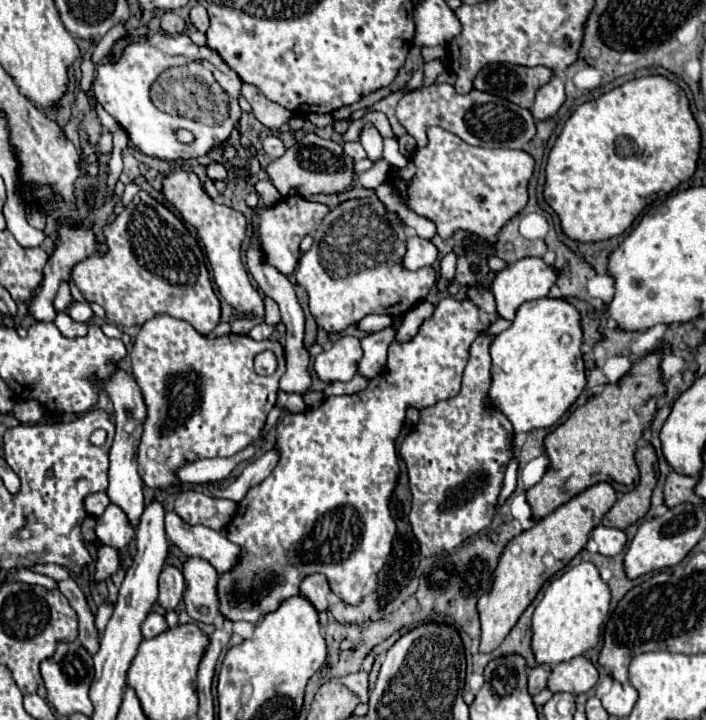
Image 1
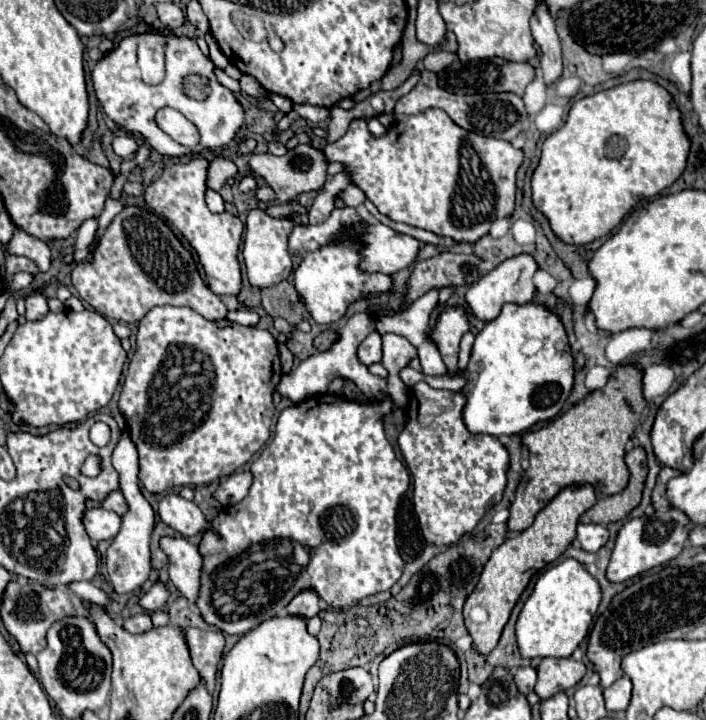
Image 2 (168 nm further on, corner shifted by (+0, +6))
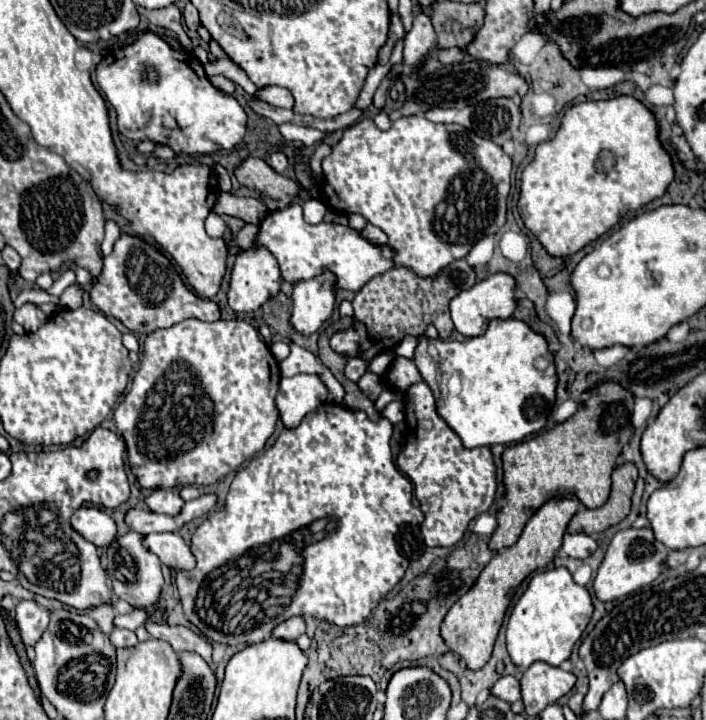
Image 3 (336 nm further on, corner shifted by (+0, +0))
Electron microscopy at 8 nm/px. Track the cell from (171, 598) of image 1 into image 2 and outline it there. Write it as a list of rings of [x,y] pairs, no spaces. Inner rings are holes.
[[[157,582],[151,590],[147,590],[147,592],[139,598],[139,606],[141,606],[147,614],[151,614],[151,612],[163,608],[163,604],[167,602],[167,596],[169,596],[167,588],[165,588],[161,582]]]

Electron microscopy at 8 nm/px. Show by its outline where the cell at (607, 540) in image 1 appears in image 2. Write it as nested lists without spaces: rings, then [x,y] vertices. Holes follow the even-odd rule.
[[[579,524],[577,526],[577,542],[585,552],[597,552],[601,546],[605,546],[609,538],[609,532],[601,524]]]

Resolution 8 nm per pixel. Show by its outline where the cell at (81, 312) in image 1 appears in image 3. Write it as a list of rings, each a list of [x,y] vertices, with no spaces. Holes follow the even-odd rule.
[[[73,284],[61,294],[59,306],[65,310],[77,310],[81,306],[81,302],[83,302],[83,290],[77,284]]]

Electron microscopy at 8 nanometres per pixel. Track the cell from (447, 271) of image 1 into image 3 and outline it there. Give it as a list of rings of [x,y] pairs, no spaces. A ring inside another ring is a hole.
[[[495,318],[489,324],[485,334],[481,334],[477,338],[469,338],[465,342],[439,340],[439,338],[431,340],[427,336],[419,336],[413,360],[415,360],[423,380],[429,384],[429,388],[433,390],[433,394],[437,398],[439,414],[445,418],[445,422],[451,426],[451,430],[457,432],[457,436],[463,440],[465,448],[477,448],[477,446],[521,442],[523,438],[543,430],[549,424],[551,410],[555,408],[555,390],[557,390],[559,378],[555,372],[555,364],[549,364],[549,368],[545,372],[539,372],[533,366],[537,356],[553,358],[545,336],[537,334],[523,320]]]

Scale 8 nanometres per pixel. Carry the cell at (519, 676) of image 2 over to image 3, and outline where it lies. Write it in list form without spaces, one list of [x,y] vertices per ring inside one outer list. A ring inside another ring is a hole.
[[[501,676],[495,686],[491,688],[491,694],[501,698],[501,700],[507,700],[507,702],[517,702],[521,700],[521,684],[519,684],[519,678],[515,676]]]

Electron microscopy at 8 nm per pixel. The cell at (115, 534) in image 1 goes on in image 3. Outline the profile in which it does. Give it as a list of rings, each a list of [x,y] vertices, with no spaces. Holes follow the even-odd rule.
[[[79,508],[71,516],[71,526],[95,546],[109,546],[117,536],[115,522],[99,508]]]

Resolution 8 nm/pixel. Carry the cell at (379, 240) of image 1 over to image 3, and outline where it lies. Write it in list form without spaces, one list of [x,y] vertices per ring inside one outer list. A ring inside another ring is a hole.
[[[321,272],[321,278],[297,282],[293,288],[291,324],[301,334],[313,334],[333,314],[335,290],[333,276]]]

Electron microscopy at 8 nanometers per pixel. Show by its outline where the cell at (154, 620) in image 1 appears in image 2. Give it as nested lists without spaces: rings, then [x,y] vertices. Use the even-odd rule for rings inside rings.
[[[141,612],[141,614],[135,614],[135,616],[129,616],[123,620],[123,628],[131,634],[143,634],[143,632],[149,632],[153,628],[151,624],[151,618],[149,614]]]

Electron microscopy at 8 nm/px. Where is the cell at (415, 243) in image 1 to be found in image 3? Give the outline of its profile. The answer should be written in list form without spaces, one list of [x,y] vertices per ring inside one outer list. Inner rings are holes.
[[[291,204],[283,210],[267,214],[265,220],[261,222],[261,230],[255,238],[255,244],[263,244],[265,248],[271,250],[271,254],[277,258],[281,266],[281,276],[293,284],[299,280],[309,280],[317,276],[323,268],[327,268],[337,276],[339,288],[349,288],[357,292],[373,276],[395,268],[393,262],[395,250],[389,244],[373,246],[351,226],[327,224],[327,222],[307,224],[303,220],[299,204]]]

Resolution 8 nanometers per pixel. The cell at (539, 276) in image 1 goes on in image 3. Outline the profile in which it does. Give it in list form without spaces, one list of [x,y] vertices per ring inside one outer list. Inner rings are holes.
[[[497,272],[497,274],[491,274],[489,278],[477,282],[471,290],[461,292],[459,296],[455,296],[451,300],[451,320],[453,320],[455,328],[463,336],[473,338],[473,336],[481,336],[493,318],[511,318],[517,308],[515,290],[517,290],[515,278],[511,274]]]

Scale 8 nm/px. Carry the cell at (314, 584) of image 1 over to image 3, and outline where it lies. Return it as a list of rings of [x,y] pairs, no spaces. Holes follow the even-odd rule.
[[[293,616],[285,622],[281,622],[275,630],[273,630],[273,636],[275,638],[281,638],[281,640],[297,640],[303,632],[305,632],[305,618],[303,616]]]

